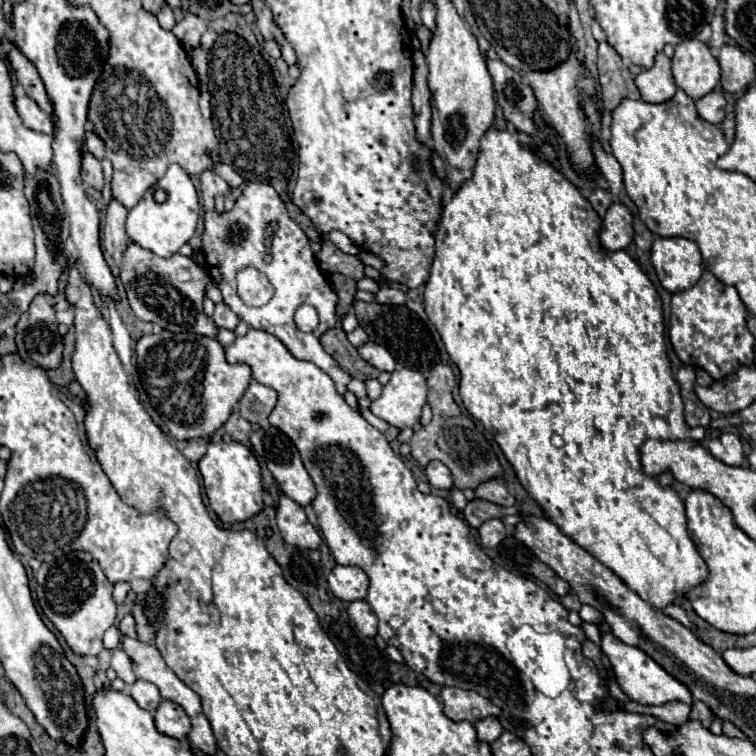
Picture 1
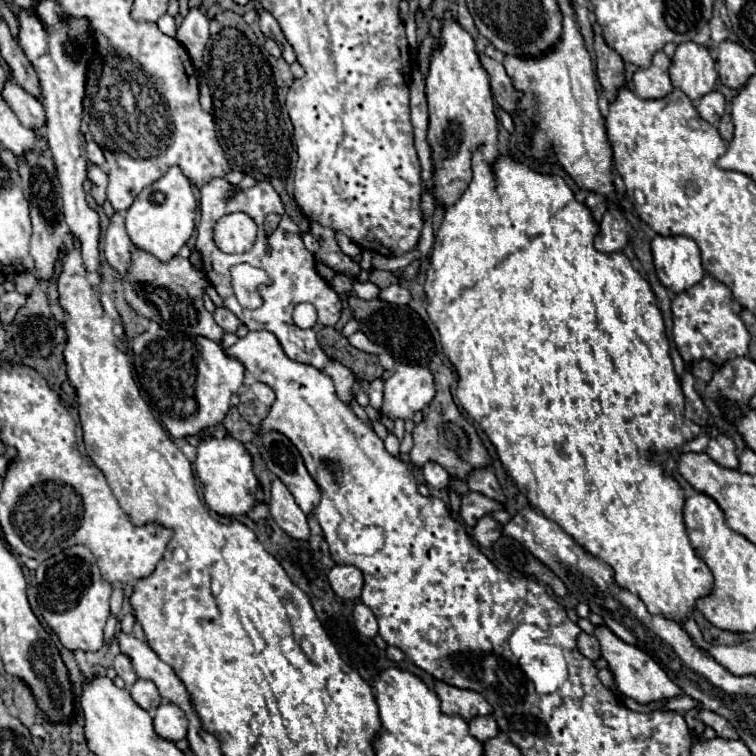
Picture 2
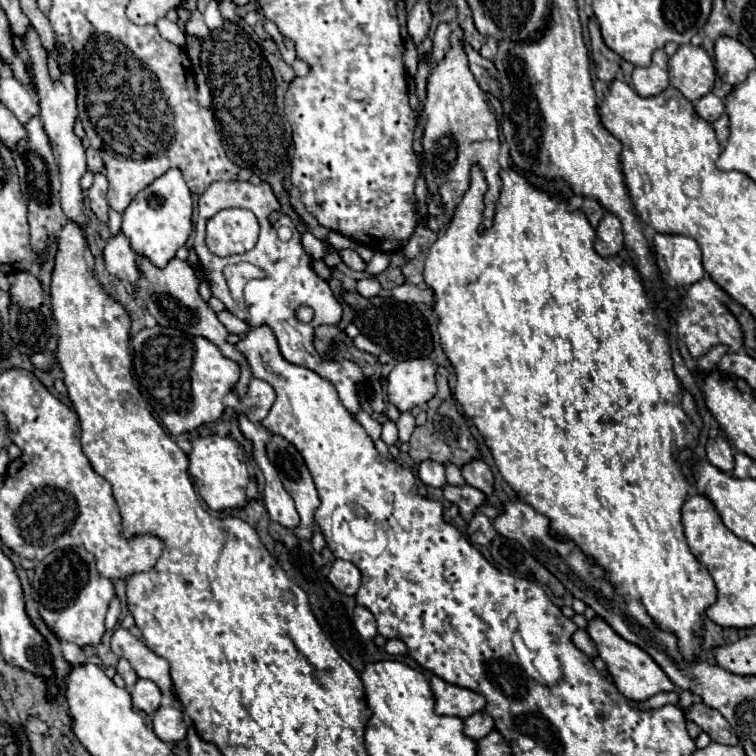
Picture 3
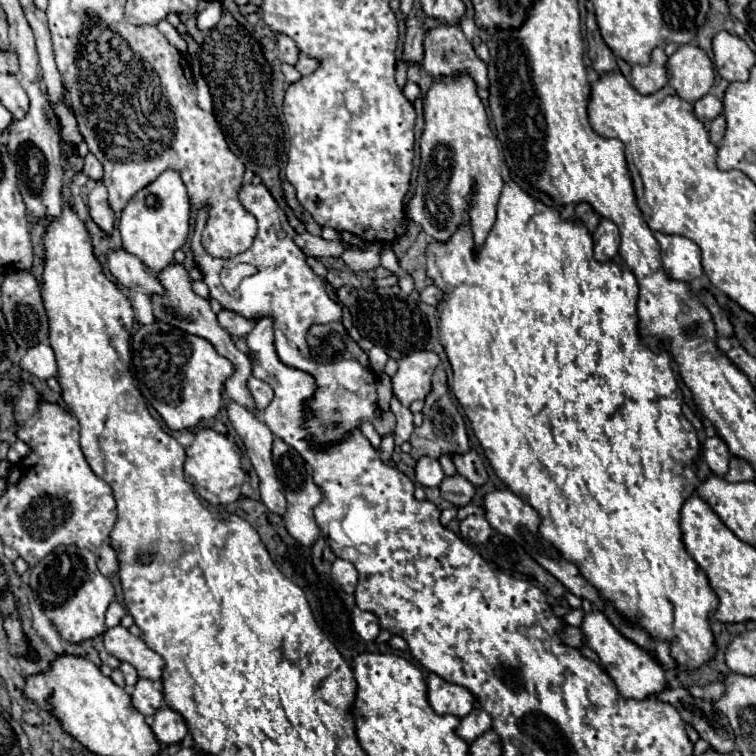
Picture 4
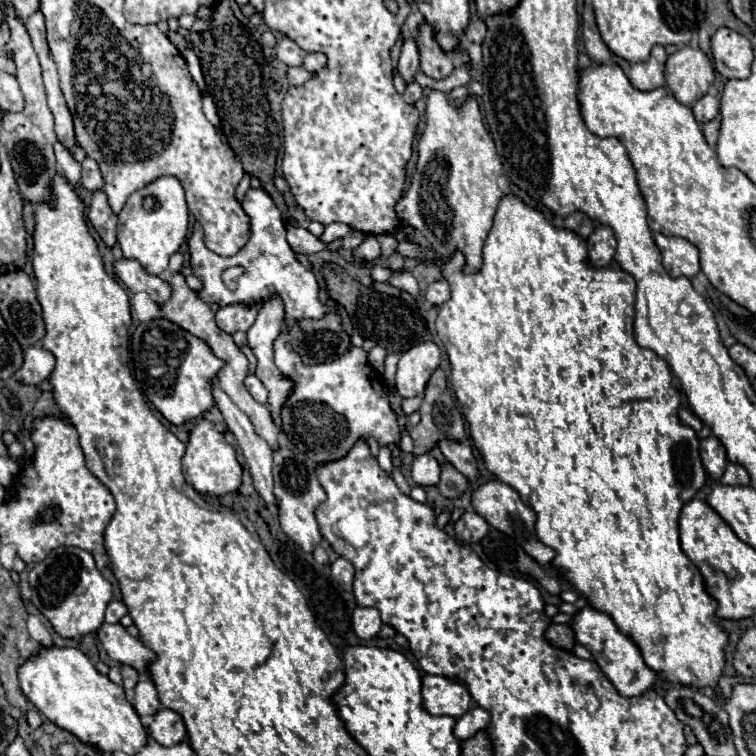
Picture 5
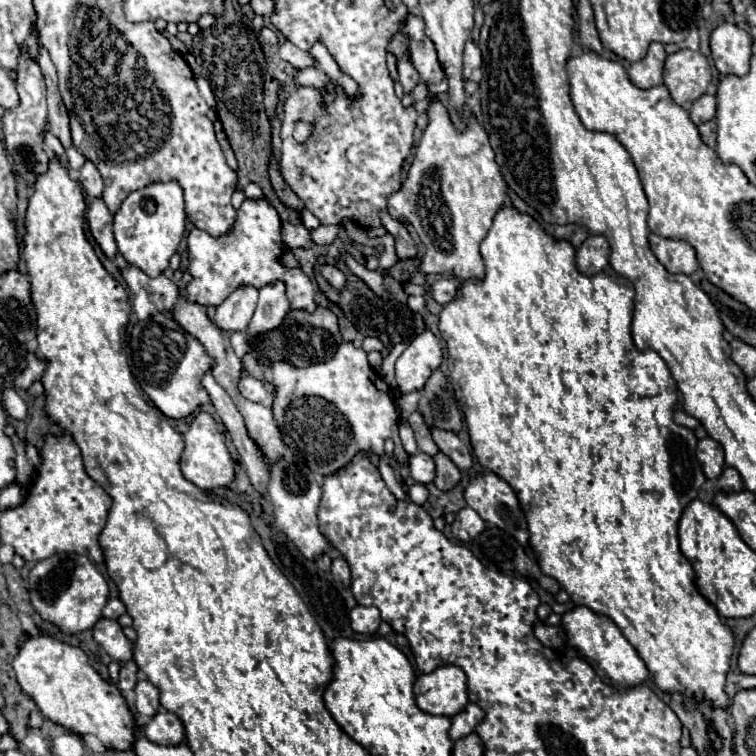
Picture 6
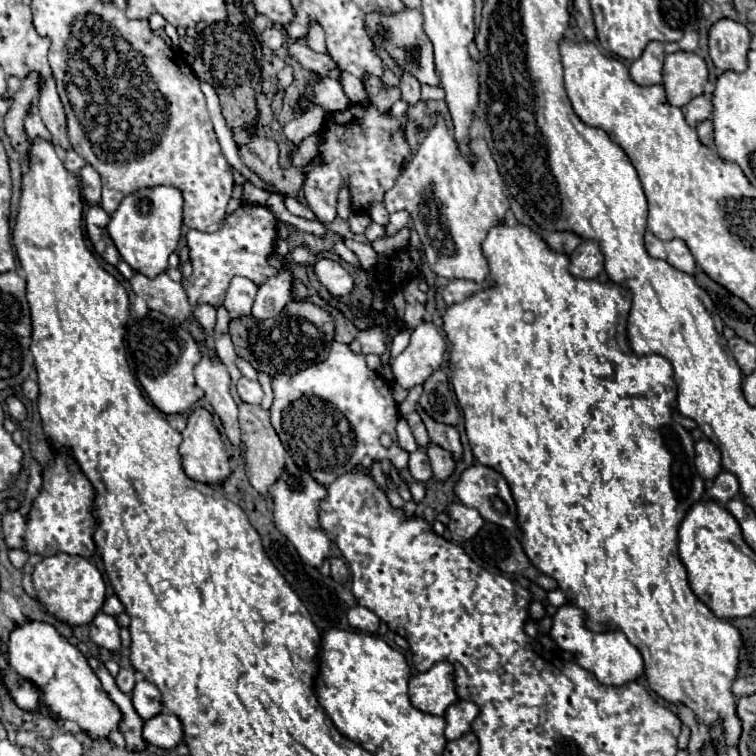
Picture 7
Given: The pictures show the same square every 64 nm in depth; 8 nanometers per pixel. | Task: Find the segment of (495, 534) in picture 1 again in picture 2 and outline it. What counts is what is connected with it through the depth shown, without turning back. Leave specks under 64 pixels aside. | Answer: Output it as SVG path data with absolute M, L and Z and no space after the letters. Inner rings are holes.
M482 516L482 518L478 518L478 522L476 522L476 526L474 526L474 532L472 532L472 538L474 538L480 546L490 548L500 536L502 536L500 524L498 524L492 516Z

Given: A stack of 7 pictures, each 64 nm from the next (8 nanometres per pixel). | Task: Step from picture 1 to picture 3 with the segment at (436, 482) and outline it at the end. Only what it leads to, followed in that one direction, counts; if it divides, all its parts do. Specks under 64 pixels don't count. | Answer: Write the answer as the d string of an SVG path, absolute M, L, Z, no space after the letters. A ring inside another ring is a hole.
M424 460L418 466L418 478L432 488L442 488L446 484L446 476L444 476L444 466L434 462L434 460Z

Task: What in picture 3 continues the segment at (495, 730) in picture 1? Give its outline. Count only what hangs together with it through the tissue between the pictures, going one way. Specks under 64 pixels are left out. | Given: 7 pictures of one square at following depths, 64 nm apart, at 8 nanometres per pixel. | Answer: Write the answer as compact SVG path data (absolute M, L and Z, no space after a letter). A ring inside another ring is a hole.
M476 712L464 720L464 734L472 740L480 740L480 736L486 736L492 730L494 730L494 720L486 712Z

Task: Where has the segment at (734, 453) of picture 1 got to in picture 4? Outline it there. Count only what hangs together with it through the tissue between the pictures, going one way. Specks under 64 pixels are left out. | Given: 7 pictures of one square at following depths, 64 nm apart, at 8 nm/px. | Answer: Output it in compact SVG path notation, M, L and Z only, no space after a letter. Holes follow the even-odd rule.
M718 436L706 438L704 444L702 444L702 454L704 454L704 460L708 462L710 470L716 476L724 476L728 472L730 452L728 452L728 446L724 444L722 438L718 438Z

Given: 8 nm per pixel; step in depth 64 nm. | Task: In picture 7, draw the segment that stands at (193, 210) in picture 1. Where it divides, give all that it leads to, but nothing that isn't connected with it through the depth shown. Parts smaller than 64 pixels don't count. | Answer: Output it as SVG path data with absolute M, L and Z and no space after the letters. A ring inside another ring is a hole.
M156 186L132 192L120 202L106 228L122 260L128 262L132 270L154 278L168 268L168 256L178 246L182 230L182 194L172 186Z

